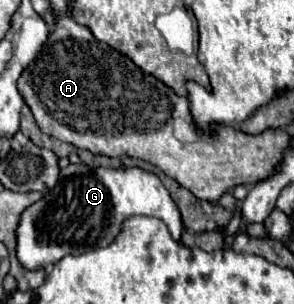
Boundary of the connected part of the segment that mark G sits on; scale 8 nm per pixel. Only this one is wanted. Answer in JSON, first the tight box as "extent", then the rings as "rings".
{"extent":[16,165,184,269],"rings":[[[70,165],[60,171],[58,185],[48,191],[48,195],[34,205],[30,205],[20,219],[20,225],[16,229],[18,235],[18,259],[26,269],[40,269],[50,263],[60,261],[66,255],[76,255],[84,253],[90,249],[100,249],[108,247],[110,243],[116,241],[118,233],[122,231],[122,223],[130,217],[158,217],[162,219],[172,237],[180,239],[184,231],[182,215],[170,197],[168,189],[162,185],[162,181],[154,173],[146,173],[142,169],[92,169],[88,165]]]}

